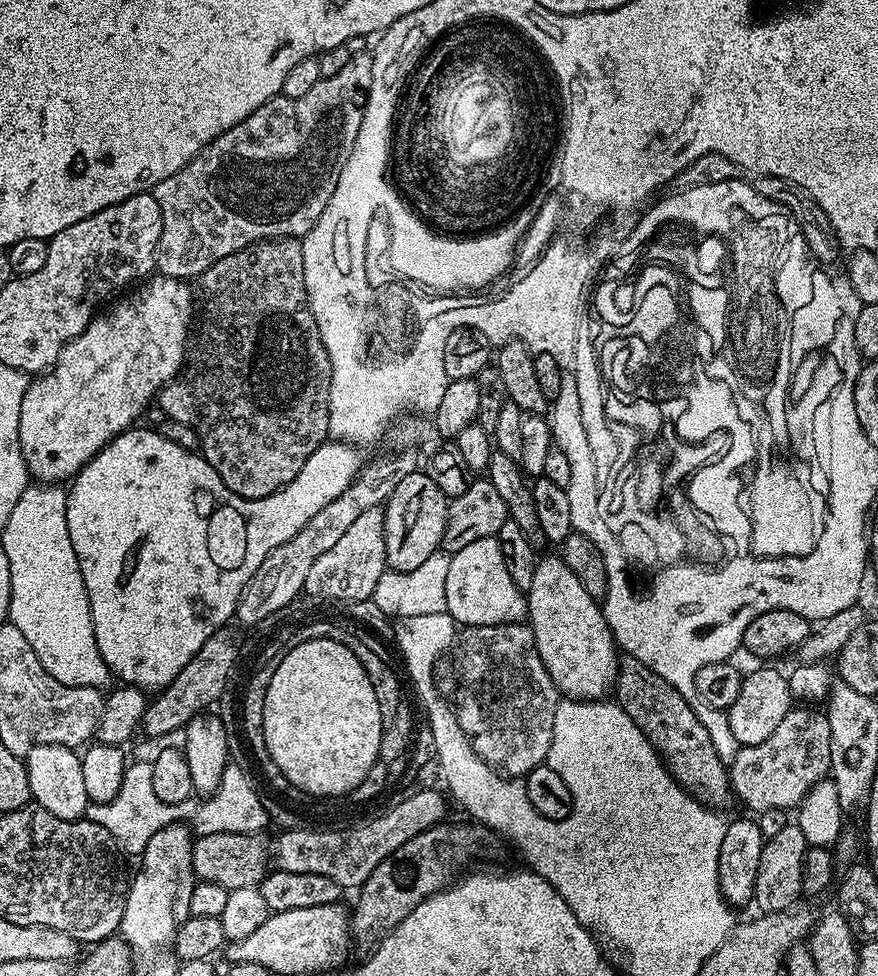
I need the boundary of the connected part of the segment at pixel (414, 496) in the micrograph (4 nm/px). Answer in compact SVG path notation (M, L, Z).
M417 470L406 474L398 486L388 495L384 509L384 541L388 568L393 572L415 570L422 566L430 554L441 551L442 534L446 530L446 518L450 498L434 486L427 471Z

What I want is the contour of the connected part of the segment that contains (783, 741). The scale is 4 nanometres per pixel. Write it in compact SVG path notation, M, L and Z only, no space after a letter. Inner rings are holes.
M812 706L793 707L770 738L756 746L737 747L730 761L730 783L735 799L741 800L752 814L779 808L798 809L807 792L829 775L830 722L823 711L814 709Z

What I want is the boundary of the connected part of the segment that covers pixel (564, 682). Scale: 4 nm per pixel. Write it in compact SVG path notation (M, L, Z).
M552 554L537 559L534 582L526 590L527 623L534 634L538 654L560 692L570 700L603 700L613 691L618 645L612 636L604 609L586 589L582 582L570 574L570 566Z

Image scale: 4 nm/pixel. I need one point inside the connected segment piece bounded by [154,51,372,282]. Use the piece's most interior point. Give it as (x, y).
(270, 177)

